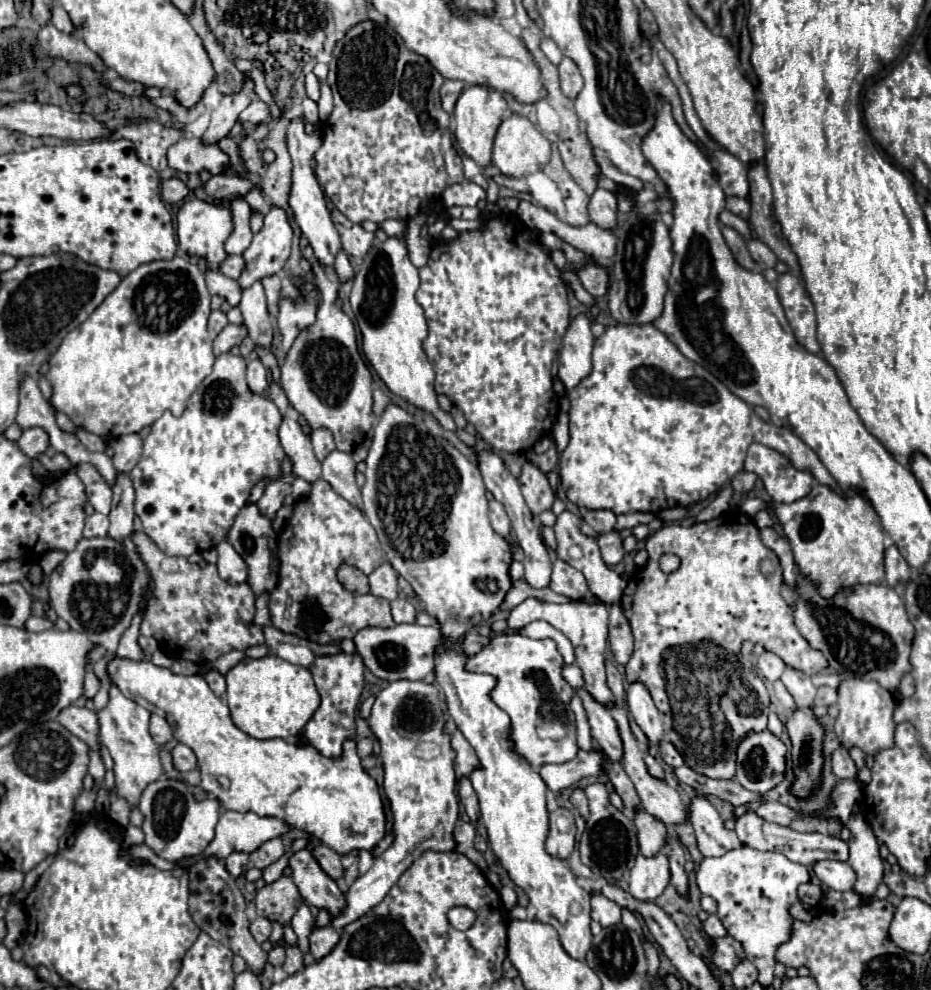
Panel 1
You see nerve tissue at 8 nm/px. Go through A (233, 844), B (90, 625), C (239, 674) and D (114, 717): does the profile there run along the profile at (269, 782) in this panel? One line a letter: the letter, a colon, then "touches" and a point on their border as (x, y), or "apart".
A: touches (259, 815)
B: touches (107, 670)
C: touches (251, 735)
D: touches (131, 699)

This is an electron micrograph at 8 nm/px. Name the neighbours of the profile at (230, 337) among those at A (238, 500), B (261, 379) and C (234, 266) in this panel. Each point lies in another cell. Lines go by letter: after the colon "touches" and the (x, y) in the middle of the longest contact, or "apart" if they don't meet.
A: touches (224, 353)
B: apart
C: apart

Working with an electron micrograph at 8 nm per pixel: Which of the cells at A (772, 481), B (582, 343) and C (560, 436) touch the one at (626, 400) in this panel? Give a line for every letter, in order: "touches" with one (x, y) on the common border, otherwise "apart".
A: touches (779, 453)
B: touches (591, 367)
C: touches (568, 430)

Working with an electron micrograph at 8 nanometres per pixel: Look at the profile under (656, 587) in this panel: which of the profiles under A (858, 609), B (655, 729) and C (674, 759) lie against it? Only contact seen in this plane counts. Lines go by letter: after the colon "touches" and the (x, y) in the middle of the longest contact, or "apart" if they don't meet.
A: touches (807, 640)
B: touches (653, 703)
C: touches (676, 749)

